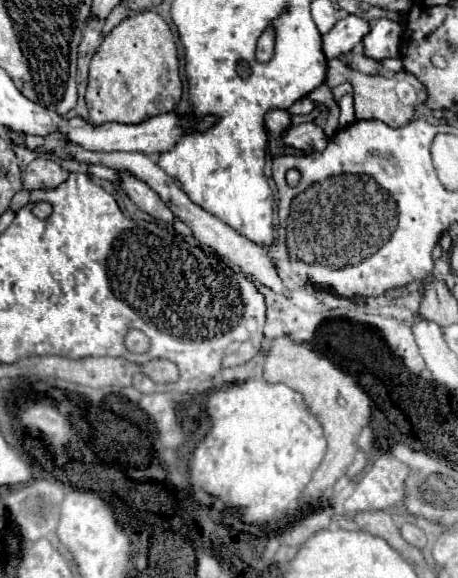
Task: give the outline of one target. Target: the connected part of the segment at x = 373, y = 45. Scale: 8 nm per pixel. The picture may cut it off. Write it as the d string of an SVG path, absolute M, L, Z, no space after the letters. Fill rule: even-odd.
M382 17L382 19L374 19L370 27L372 31L362 41L366 55L376 61L382 61L386 57L398 57L402 31L404 31L402 23Z

